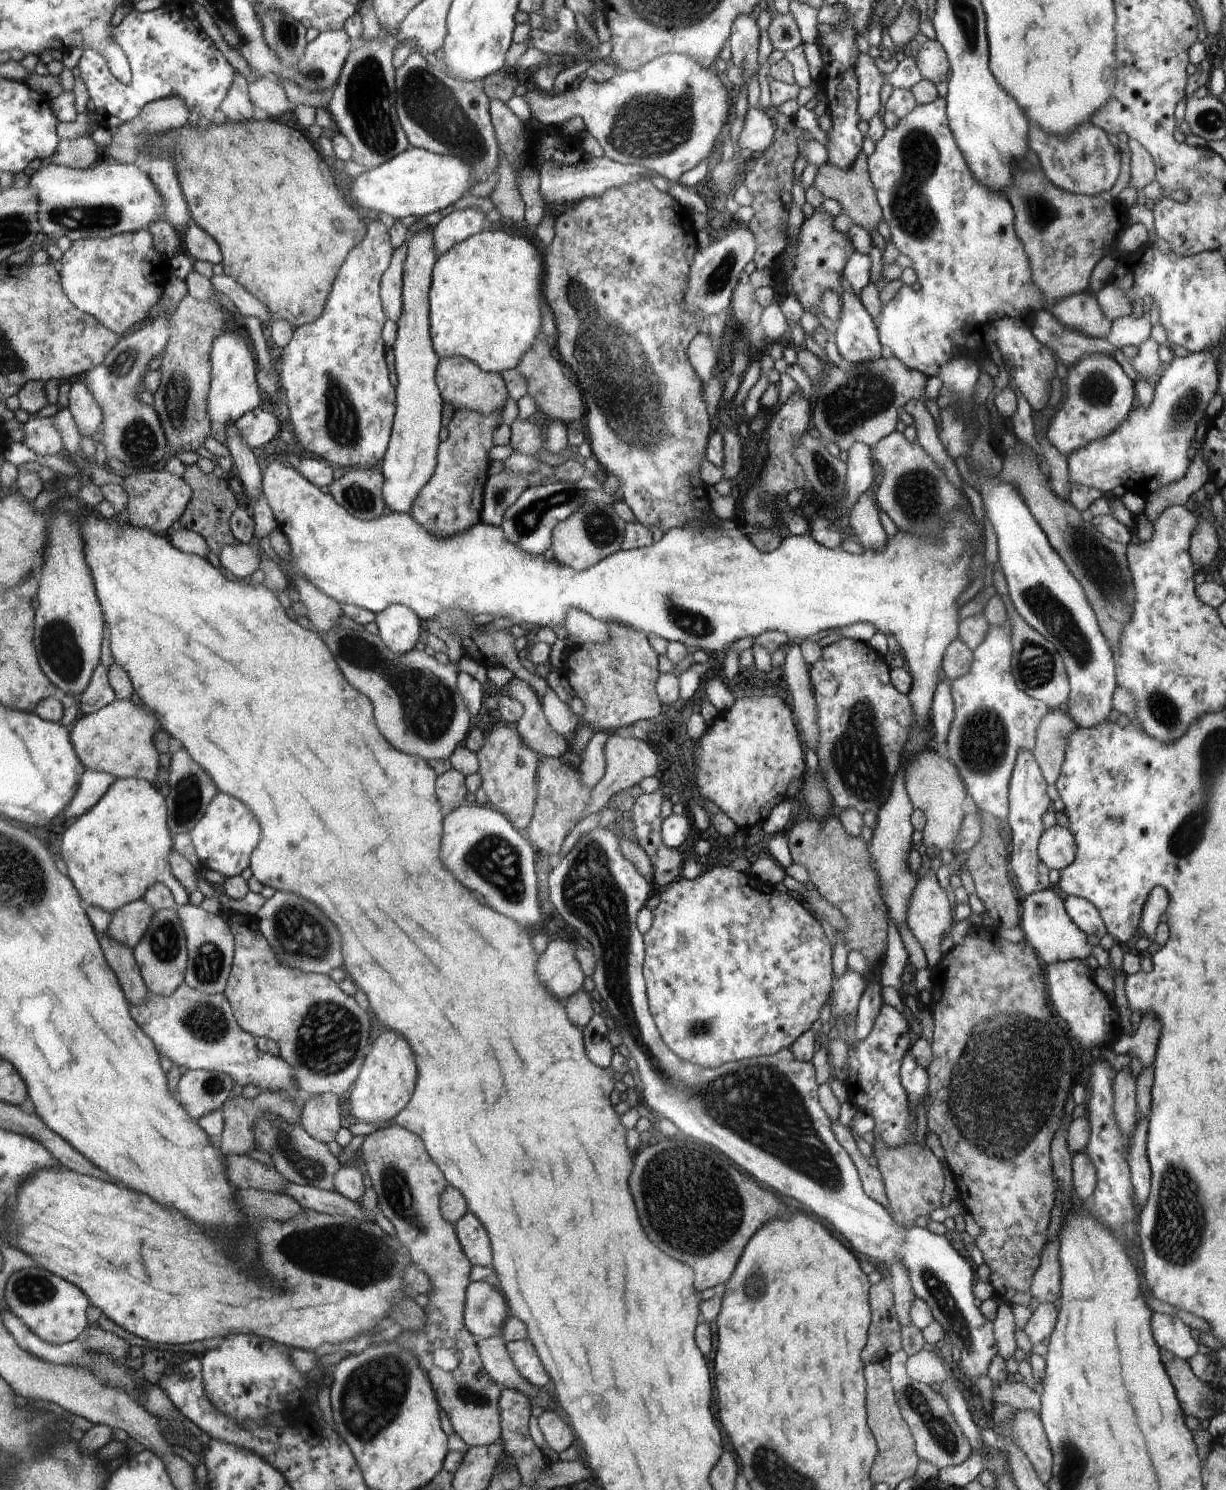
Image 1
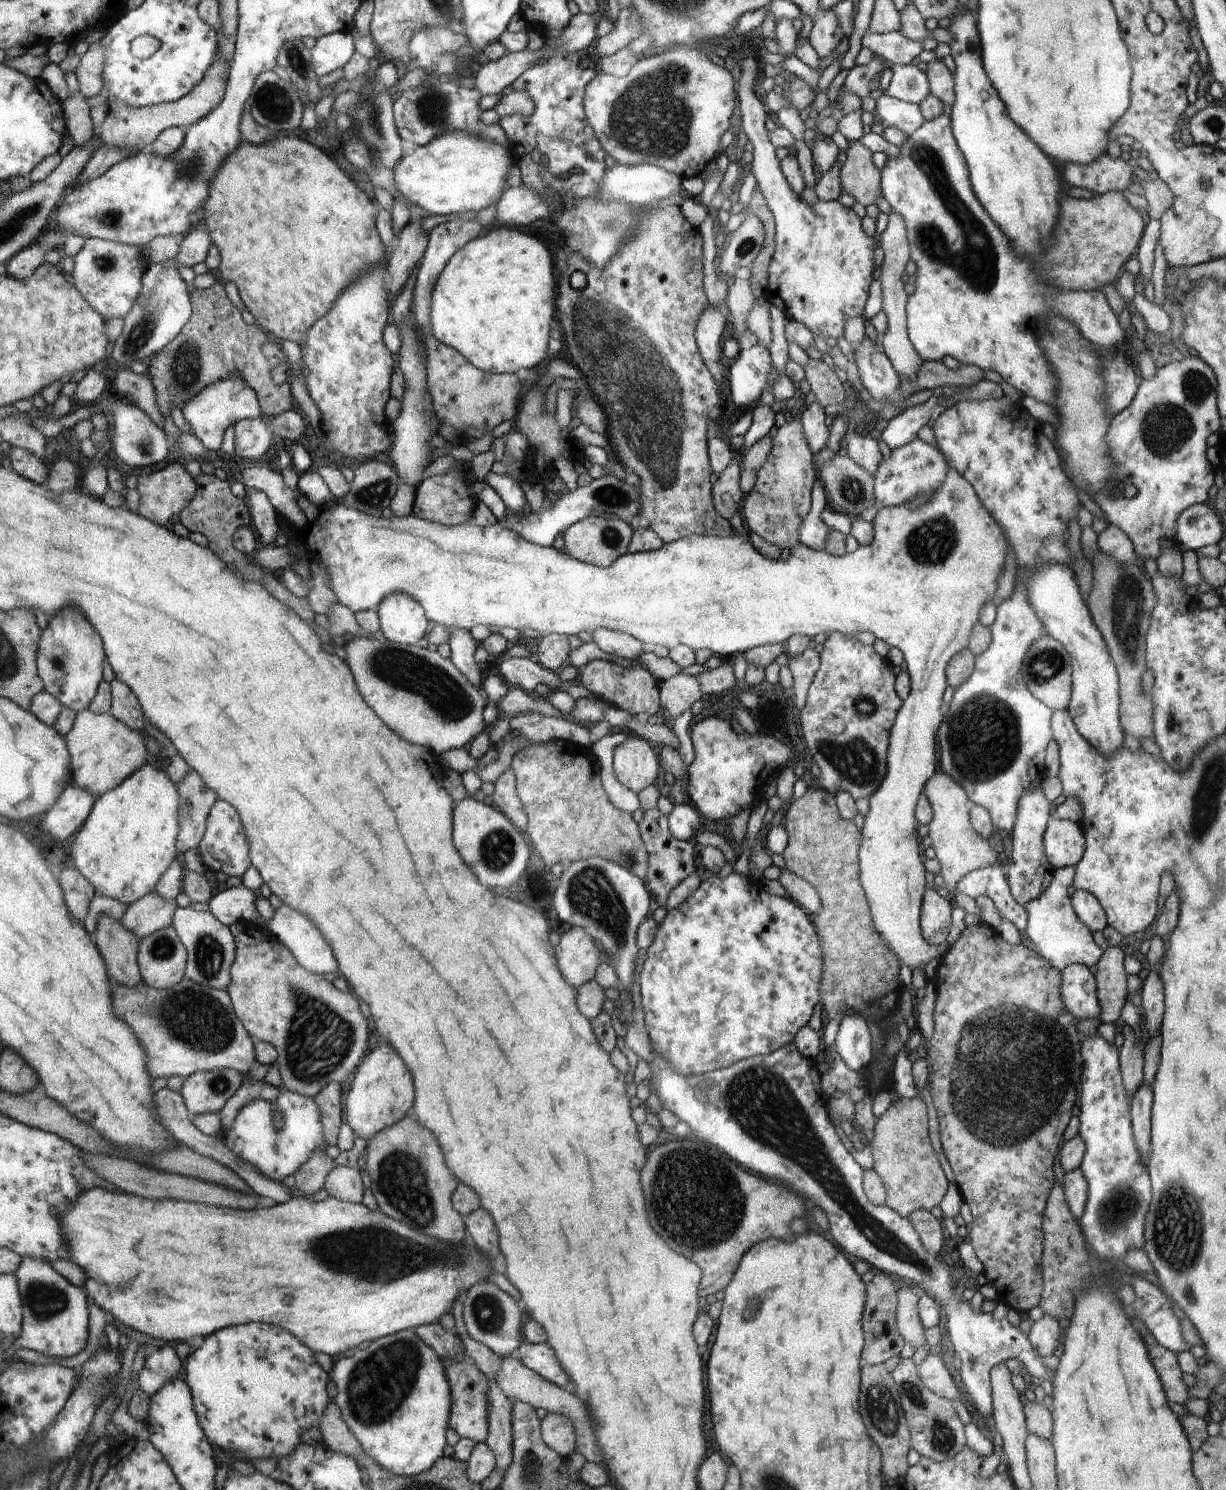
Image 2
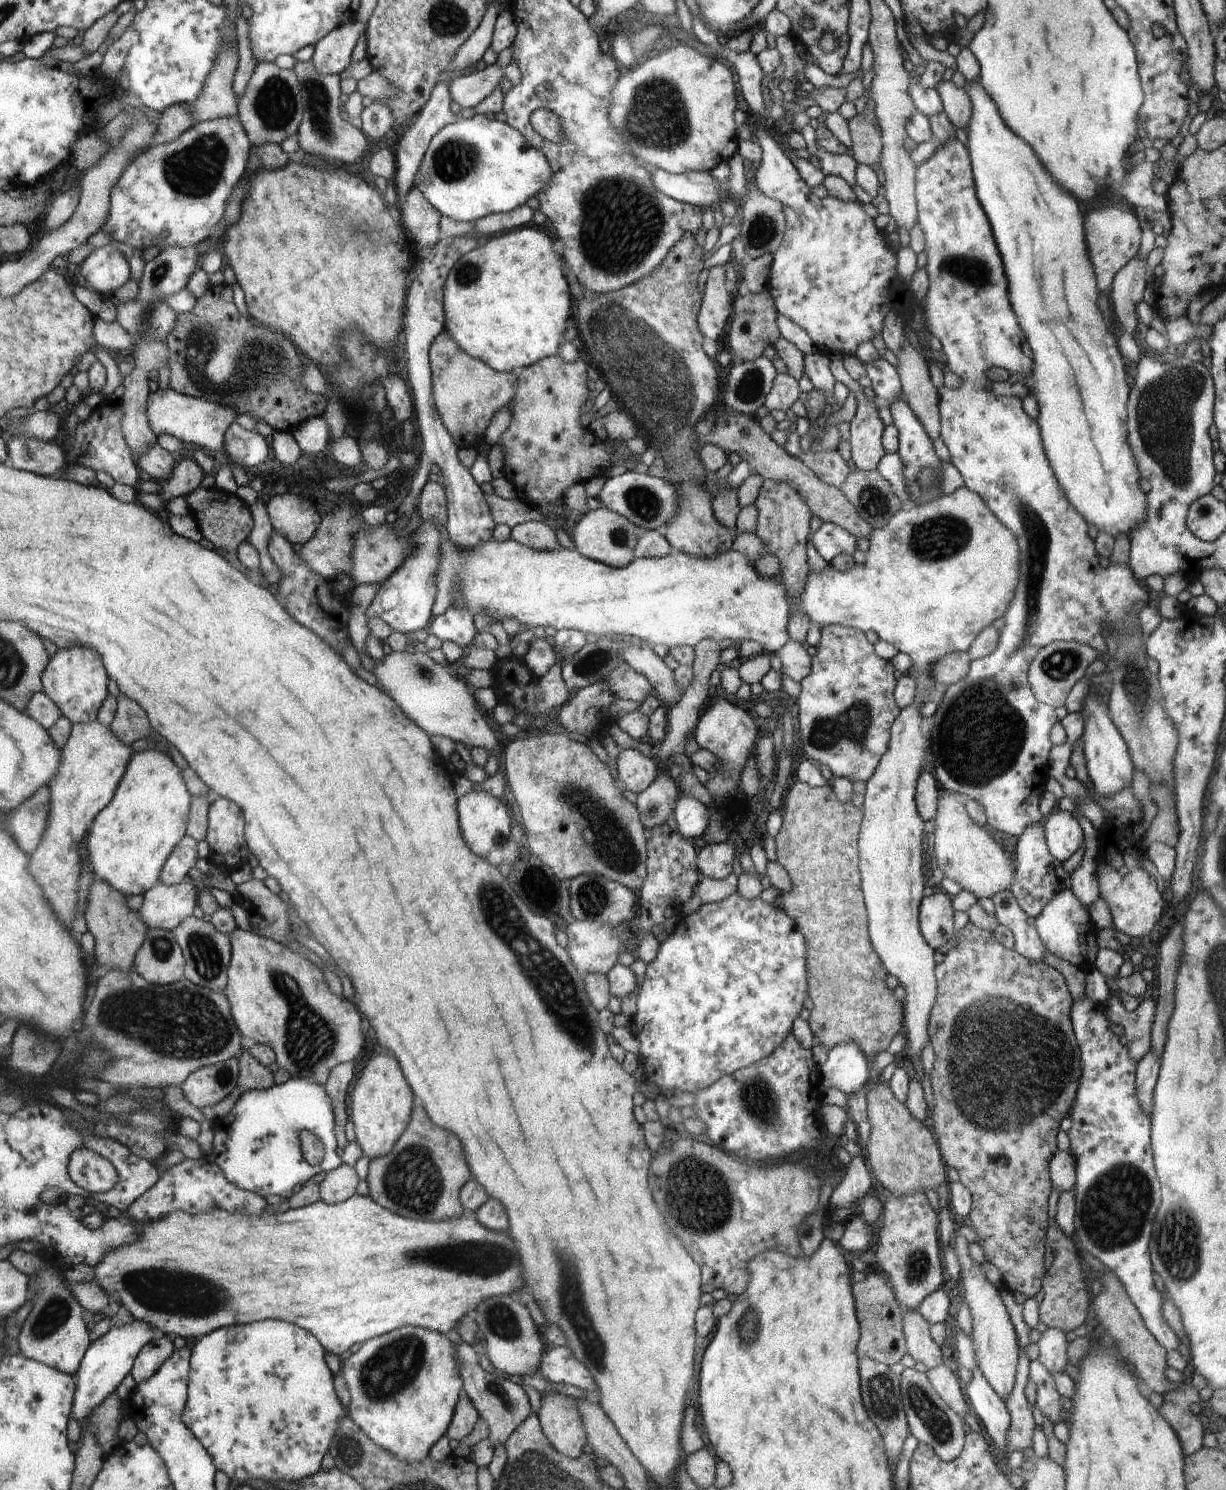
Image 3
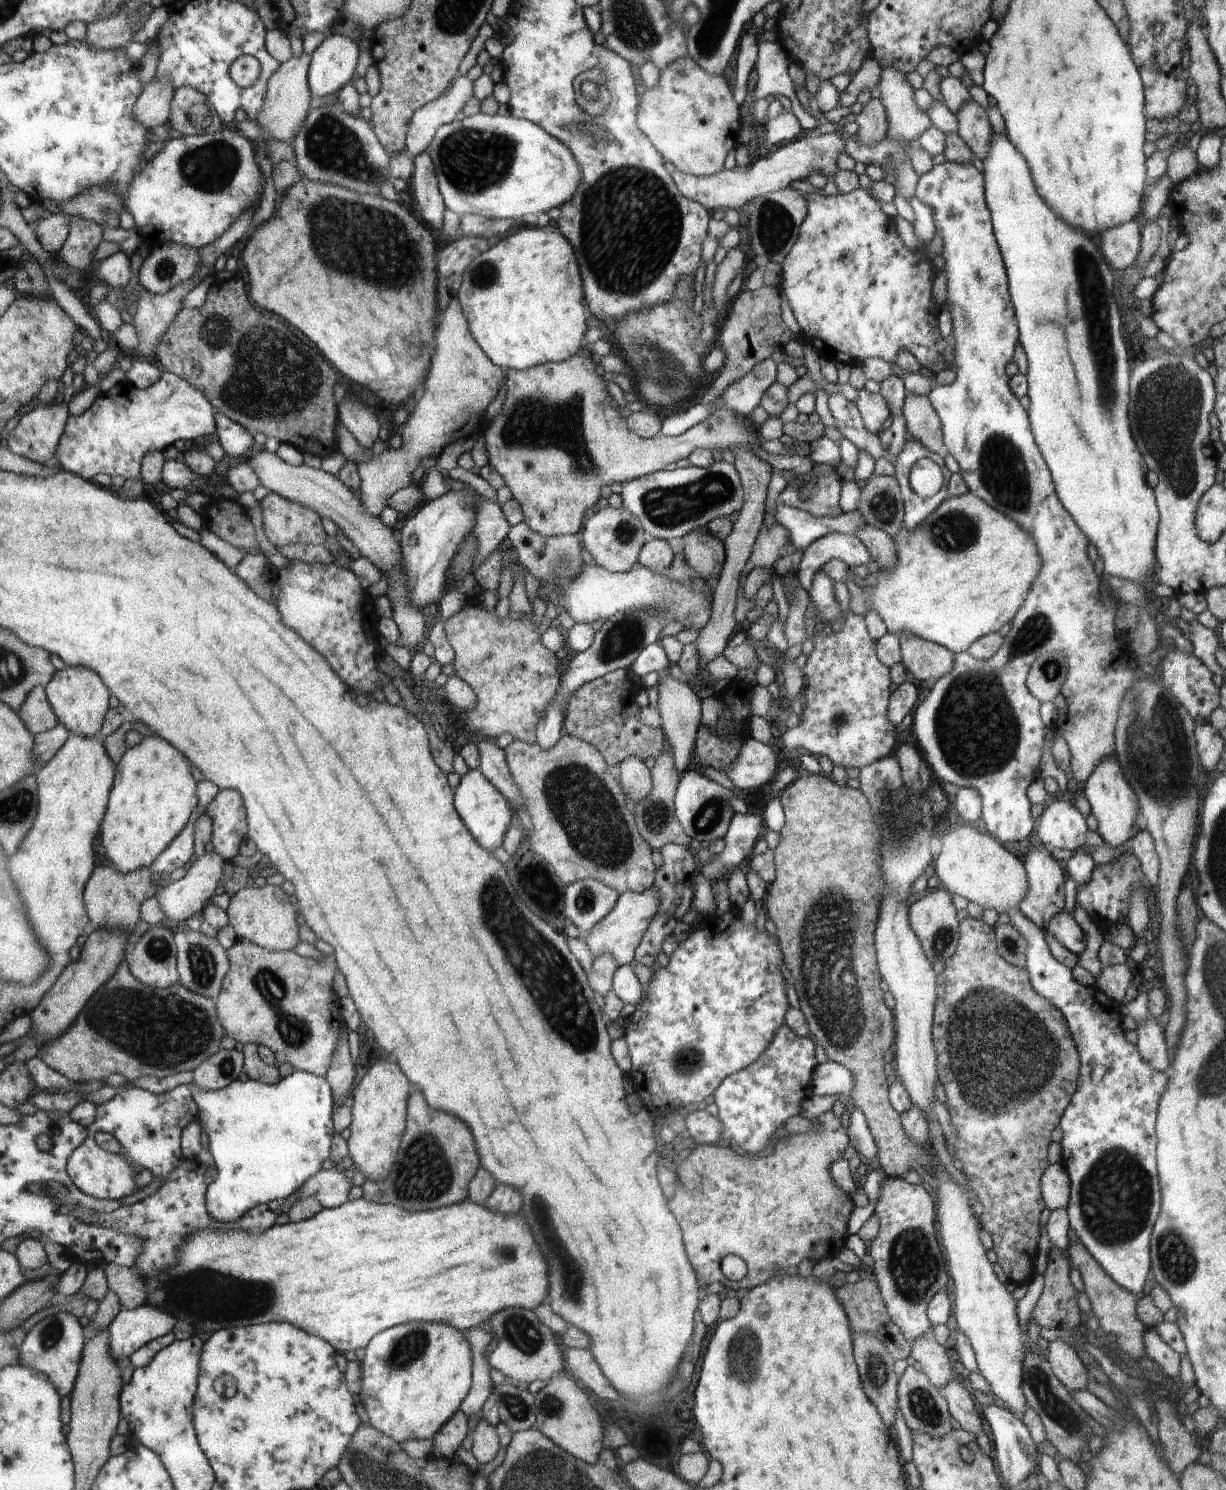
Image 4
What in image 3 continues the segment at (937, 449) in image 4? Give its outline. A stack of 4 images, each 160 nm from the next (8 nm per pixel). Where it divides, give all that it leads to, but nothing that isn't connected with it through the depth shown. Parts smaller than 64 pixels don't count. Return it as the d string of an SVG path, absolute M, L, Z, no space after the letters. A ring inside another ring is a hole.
M906 333L905 345L898 358L900 376L905 403L924 427L930 440L941 435L941 414L937 388L932 384L929 368L923 355L920 355L909 343Z

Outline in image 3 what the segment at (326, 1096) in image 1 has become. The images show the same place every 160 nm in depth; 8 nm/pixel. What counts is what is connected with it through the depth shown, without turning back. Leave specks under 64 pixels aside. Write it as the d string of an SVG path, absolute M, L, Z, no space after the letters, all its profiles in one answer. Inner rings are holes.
M348 1061L336 1065L330 1076L327 1078L325 1089L333 1106L335 1118L334 1132L337 1140L337 1146L344 1149L348 1146L345 1135L345 1124L348 1120L348 1112L346 1111L346 1094L348 1094L348 1086L354 1078L354 1065L356 1061Z

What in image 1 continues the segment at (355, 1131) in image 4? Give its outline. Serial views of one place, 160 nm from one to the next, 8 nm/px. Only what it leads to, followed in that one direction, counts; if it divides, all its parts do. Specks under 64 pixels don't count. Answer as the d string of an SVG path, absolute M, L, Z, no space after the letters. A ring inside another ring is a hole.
M384 1032L362 1063L356 1084L349 1092L352 1116L359 1122L386 1126L410 1102L416 1082L416 1062L406 1040L400 1034Z

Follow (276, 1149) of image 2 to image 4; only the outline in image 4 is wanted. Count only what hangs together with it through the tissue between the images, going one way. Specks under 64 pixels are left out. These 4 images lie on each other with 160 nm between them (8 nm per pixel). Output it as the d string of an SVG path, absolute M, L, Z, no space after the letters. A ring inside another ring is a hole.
M294 1071L273 1085L249 1078L244 1081L236 1079L215 1091L207 1091L194 1083L189 1087L199 1110L197 1122L201 1125L201 1132L208 1136L209 1151L217 1169L216 1180L207 1186L205 1196L206 1208L214 1220L233 1223L259 1204L267 1204L278 1198L287 1199L299 1190L303 1182L315 1176L322 1169L322 1162L329 1158L334 1133L332 1109L335 1102L325 1077Z

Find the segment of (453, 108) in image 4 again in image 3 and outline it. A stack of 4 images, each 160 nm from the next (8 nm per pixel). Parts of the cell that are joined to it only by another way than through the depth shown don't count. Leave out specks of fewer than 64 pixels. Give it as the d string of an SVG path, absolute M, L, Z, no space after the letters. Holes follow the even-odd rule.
M482 65L466 76L452 80L449 91L451 99L461 108L473 108L480 104L504 78L503 68L496 65Z

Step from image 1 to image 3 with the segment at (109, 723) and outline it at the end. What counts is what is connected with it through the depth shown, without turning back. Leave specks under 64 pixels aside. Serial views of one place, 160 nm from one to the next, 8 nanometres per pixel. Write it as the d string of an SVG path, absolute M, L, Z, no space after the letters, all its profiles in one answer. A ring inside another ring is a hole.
M97 720L86 724L74 723L69 734L69 742L61 748L58 770L47 784L51 794L47 823L38 846L28 855L27 869L40 887L51 911L66 929L70 929L70 932L73 932L71 924L77 915L78 889L81 887L82 858L78 844L84 840L84 836L87 836L89 826L96 815L110 804L132 752L134 751L131 746L125 745L109 726L100 724Z

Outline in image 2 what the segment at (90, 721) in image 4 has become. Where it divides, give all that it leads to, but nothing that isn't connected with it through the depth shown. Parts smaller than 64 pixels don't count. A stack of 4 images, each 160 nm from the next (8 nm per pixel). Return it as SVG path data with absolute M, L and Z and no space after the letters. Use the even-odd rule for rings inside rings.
M66 607L64 611L48 621L47 628L41 631L41 639L38 643L38 676L42 679L45 691L54 696L63 707L69 708L73 713L81 713L89 709L102 682L102 674L104 674L102 670L104 670L104 658L106 658L103 640L93 625L74 609Z

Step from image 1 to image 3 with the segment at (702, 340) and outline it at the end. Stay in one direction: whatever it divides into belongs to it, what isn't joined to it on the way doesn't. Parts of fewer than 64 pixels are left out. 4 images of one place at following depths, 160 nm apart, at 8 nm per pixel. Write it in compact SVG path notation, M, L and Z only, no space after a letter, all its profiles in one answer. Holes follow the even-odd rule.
M722 265L712 267L708 272L697 323L704 337L715 340L722 334L728 316L732 314L733 300L726 291Z

